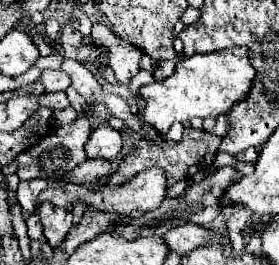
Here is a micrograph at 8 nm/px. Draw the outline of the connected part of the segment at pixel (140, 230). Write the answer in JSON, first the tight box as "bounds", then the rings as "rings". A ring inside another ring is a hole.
{"bounds":[112,167,238,239],"rings":[[[220,167],[214,175],[208,175],[200,183],[194,183],[182,197],[178,197],[178,199],[166,199],[158,209],[144,213],[142,217],[134,219],[128,225],[118,225],[112,233],[120,235],[120,237],[126,237],[126,239],[136,239],[138,235],[140,237],[146,237],[146,235],[158,235],[158,237],[162,237],[172,225],[178,225],[178,223],[184,223],[184,221],[194,221],[196,225],[208,225],[220,213],[218,207],[216,207],[218,205],[218,195],[232,183],[232,179],[236,175],[238,175],[236,167]]]}

